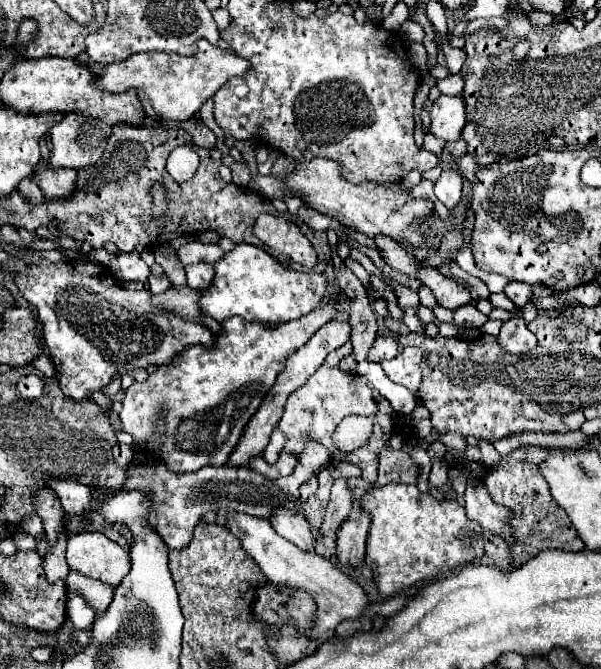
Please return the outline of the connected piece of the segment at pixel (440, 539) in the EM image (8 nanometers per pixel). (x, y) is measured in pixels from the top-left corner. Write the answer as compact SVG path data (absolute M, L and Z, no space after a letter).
M388 483L384 487L376 487L370 493L364 493L360 499L364 511L372 515L368 539L366 539L366 565L374 573L374 581L378 585L378 593L382 597L390 597L406 587L414 587L420 581L432 581L438 575L458 567L468 565L476 557L484 555L482 543L482 527L466 517L466 511L460 503L448 499L434 499L430 493L420 493L416 485L394 485Z

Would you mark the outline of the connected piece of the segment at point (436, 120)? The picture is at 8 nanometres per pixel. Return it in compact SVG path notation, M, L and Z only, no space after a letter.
M440 95L430 109L430 127L428 131L444 141L458 141L462 127L466 123L466 109L462 95L448 97Z

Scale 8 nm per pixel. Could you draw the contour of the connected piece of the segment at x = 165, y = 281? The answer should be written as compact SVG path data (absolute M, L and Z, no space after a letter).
M152 275L150 279L148 279L148 283L150 283L150 293L162 293L164 289L168 289L172 283L170 283L170 279L166 277L166 275L162 275L162 277L156 277L156 275Z

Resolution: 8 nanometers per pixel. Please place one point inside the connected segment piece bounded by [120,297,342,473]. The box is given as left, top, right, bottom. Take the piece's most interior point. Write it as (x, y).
(207, 396)

